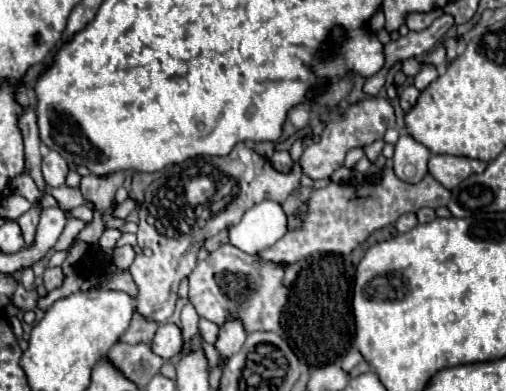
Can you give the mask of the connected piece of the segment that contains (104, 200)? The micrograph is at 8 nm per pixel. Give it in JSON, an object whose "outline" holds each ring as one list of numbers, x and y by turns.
{"outline":[[86,175,80,181,80,191,86,201,90,201,94,211,100,211,104,215,114,199,116,189,124,183,124,175,112,175,112,177,96,177,96,175]]}

